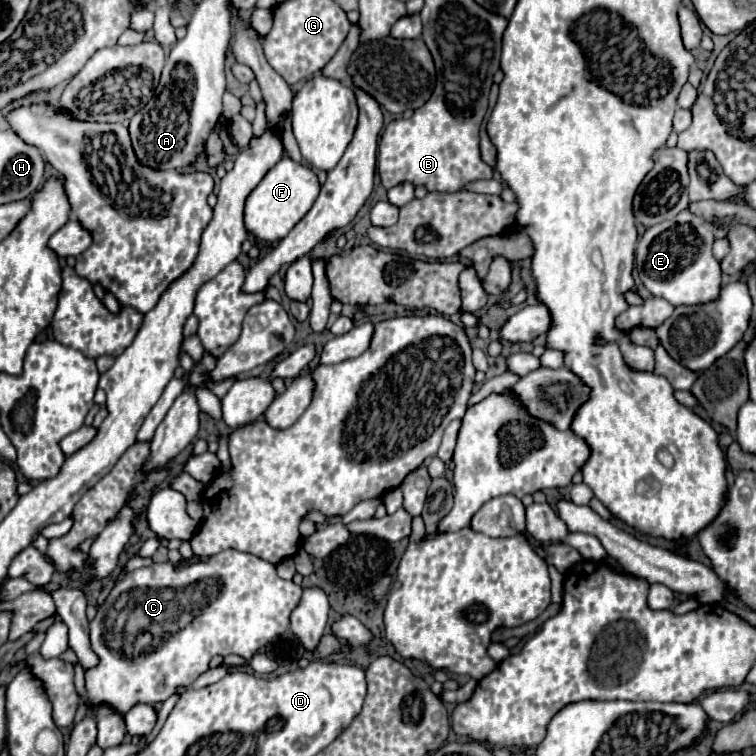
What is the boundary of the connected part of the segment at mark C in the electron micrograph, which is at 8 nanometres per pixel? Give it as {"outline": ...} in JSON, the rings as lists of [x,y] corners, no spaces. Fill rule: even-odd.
{"outline":[[[226,549],[208,561],[196,561],[186,565],[172,565],[170,561],[150,567],[140,567],[114,585],[104,605],[98,607],[94,621],[90,623],[92,649],[100,657],[100,663],[86,671],[86,705],[92,709],[98,703],[112,705],[118,713],[126,713],[136,703],[162,703],[178,687],[190,685],[202,673],[208,671],[208,663],[214,655],[236,653],[244,659],[264,649],[276,638],[282,637],[290,625],[290,613],[300,601],[302,587],[294,581],[280,579],[276,567],[252,553]]]}

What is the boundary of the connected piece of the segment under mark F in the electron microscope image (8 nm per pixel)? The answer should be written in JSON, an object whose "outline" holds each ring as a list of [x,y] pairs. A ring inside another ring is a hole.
{"outline":[[[282,157],[248,195],[244,205],[244,227],[256,239],[274,243],[284,239],[290,229],[308,213],[320,191],[318,177],[304,163],[296,163],[290,157]]]}

